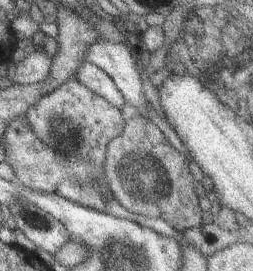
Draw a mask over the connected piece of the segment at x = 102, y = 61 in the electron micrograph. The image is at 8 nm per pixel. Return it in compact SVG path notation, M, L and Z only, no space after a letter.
M98 38L86 46L83 59L104 71L125 103L133 105L147 119L142 83L124 42L110 43Z

